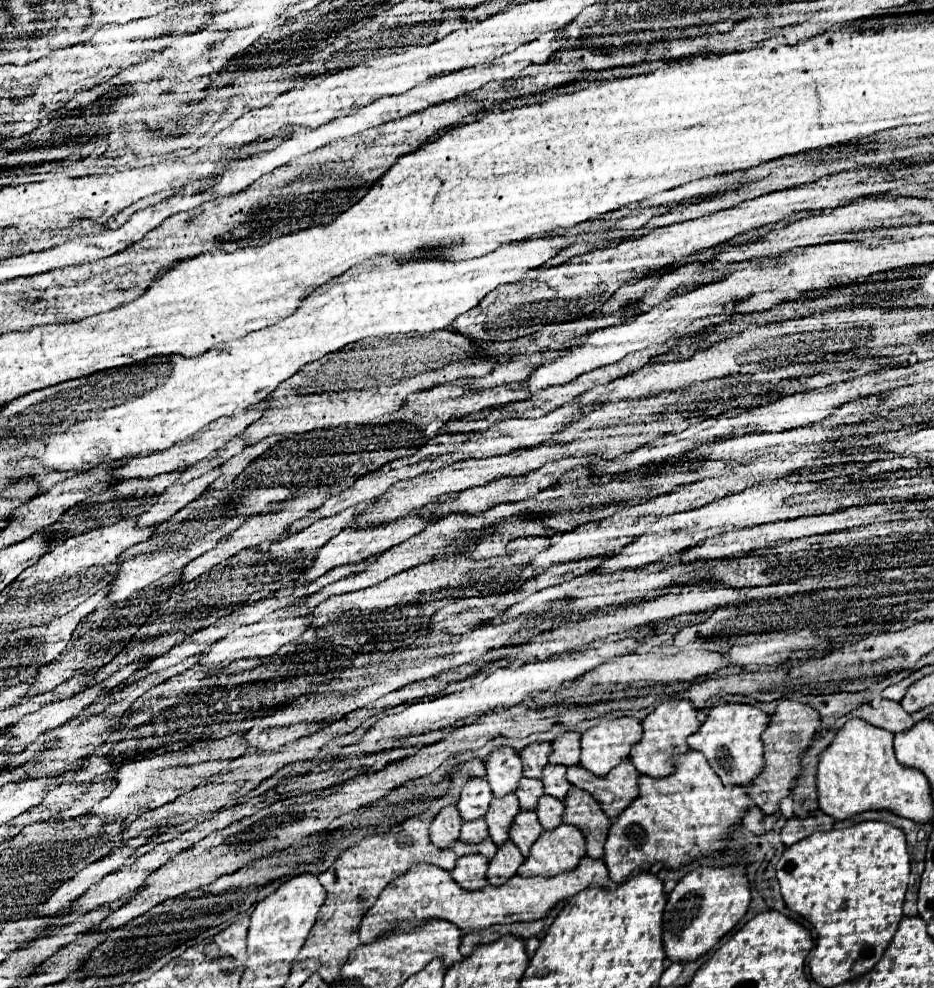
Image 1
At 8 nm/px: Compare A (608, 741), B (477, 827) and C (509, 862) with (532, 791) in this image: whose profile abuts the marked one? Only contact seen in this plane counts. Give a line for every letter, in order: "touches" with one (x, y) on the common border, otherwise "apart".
A: apart
B: apart
C: apart

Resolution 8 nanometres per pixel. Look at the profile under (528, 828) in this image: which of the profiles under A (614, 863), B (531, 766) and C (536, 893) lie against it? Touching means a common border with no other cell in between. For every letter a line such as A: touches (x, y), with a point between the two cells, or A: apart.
A: apart
B: apart
C: apart

